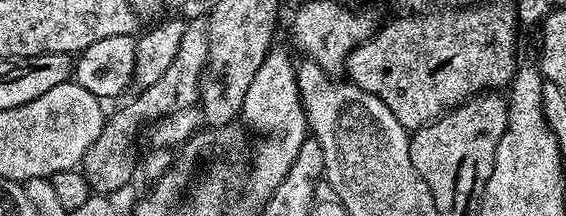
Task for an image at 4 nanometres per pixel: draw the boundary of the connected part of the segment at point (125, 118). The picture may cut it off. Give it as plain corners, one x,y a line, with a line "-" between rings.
203,18
188,19
184,25
182,41
178,45
178,54
174,62
168,66
163,77
158,77
154,85
143,88
133,103
120,107
104,120
102,133
98,133
98,141
86,149
82,170
86,181
98,195
107,195
113,191
129,186
132,179
132,166
137,166
138,159
132,156
132,145
140,126
171,115
174,111
186,111
197,106
200,97
200,78
204,76
204,66
208,64
208,24

